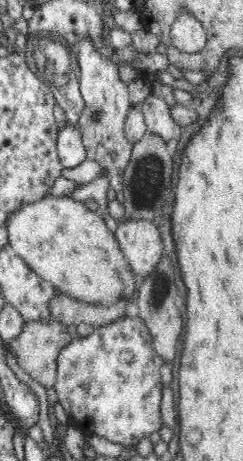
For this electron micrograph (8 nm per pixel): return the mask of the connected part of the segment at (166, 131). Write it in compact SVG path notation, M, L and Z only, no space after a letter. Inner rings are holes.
M152 92L145 99L140 109L146 121L147 133L160 137L166 144L168 141L172 141L172 139L178 142L182 135L182 129L180 125L172 119L169 113L170 110L168 104Z

